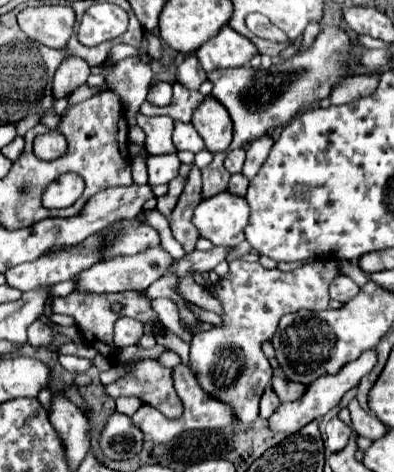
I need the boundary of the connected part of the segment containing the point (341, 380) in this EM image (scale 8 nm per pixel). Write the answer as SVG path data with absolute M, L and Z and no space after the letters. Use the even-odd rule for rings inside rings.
M369 349L369 351L365 351L357 361L347 363L337 375L323 375L323 377L319 377L315 383L311 383L311 385L307 387L307 391L305 391L305 395L303 395L301 399L291 401L291 403L281 403L281 405L277 407L277 411L267 419L267 427L269 427L271 431L275 431L275 433L295 433L295 431L299 431L301 427L305 427L307 423L311 423L313 419L323 417L323 415L329 413L333 407L337 407L337 403L341 401L341 397L343 397L349 389L353 389L363 375L371 373L371 369L373 369L375 363L377 363L377 353L375 353L373 349Z

